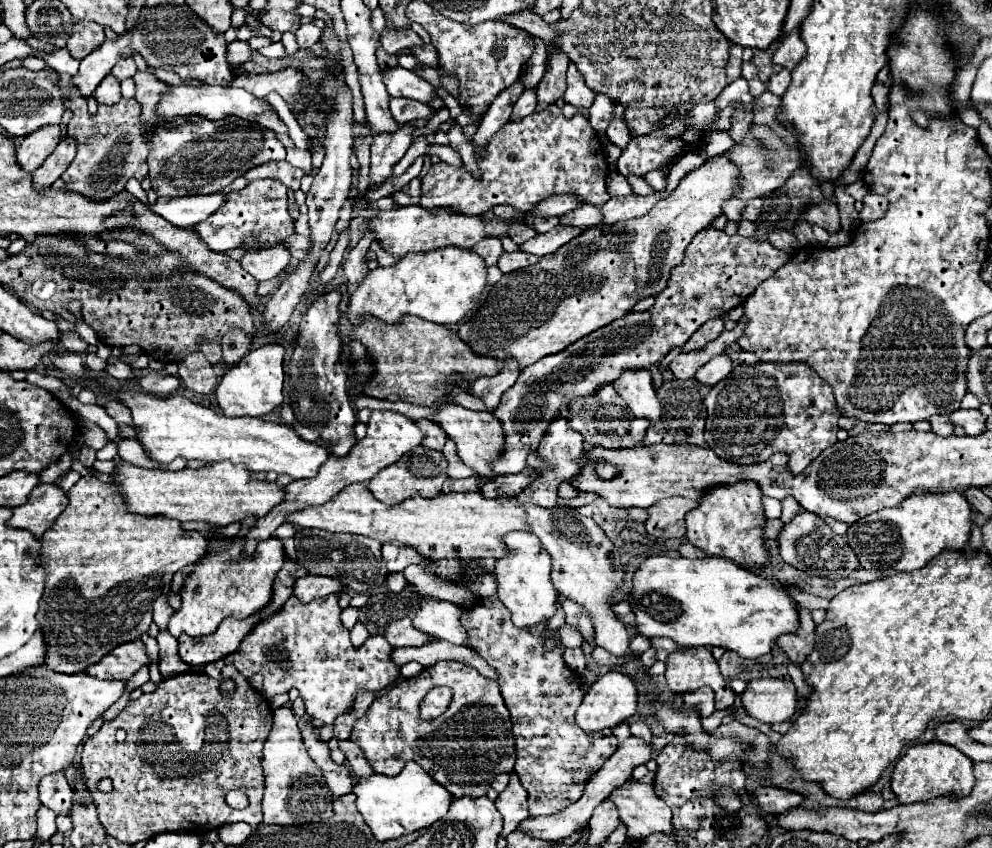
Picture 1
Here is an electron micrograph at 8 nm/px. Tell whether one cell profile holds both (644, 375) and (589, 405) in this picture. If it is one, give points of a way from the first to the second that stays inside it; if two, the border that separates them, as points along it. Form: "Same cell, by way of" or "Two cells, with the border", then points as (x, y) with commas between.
Two cells, with the border (613, 383), (614, 390), (616, 390), (616, 392), (623, 398), (623, 401), (626, 401), (628, 408), (631, 410), (631, 413)

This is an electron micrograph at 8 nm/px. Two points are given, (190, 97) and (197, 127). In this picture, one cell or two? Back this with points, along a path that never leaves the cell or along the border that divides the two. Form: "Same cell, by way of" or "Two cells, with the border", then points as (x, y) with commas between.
Two cells, with the border (170, 123), (179, 122), (181, 119), (191, 117), (200, 117), (207, 121), (225, 121), (225, 119), (236, 117), (242, 118), (243, 121), (252, 122)

